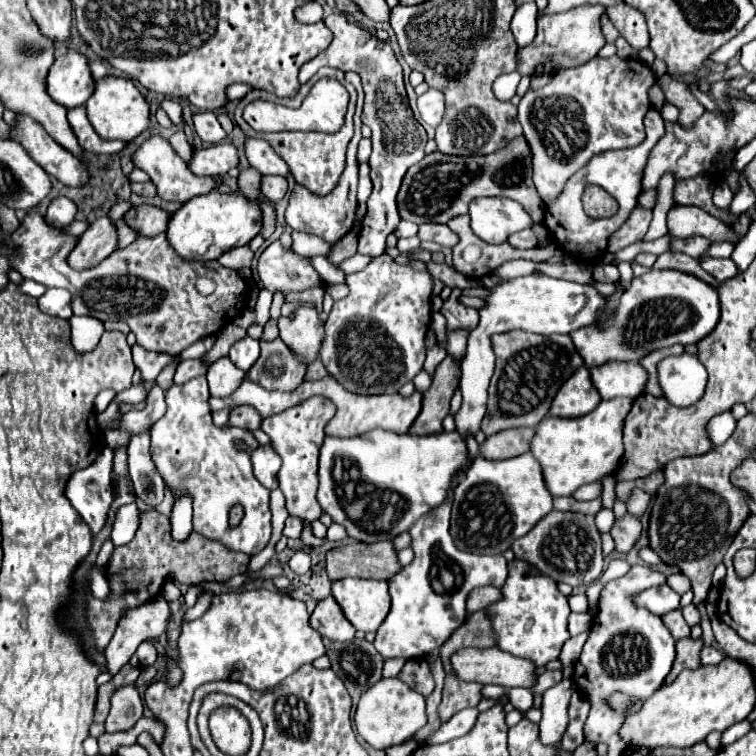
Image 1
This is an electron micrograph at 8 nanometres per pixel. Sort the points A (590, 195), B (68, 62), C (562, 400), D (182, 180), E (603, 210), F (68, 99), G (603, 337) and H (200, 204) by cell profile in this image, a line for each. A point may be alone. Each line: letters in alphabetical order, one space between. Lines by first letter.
A E
B F
C
D
G
H

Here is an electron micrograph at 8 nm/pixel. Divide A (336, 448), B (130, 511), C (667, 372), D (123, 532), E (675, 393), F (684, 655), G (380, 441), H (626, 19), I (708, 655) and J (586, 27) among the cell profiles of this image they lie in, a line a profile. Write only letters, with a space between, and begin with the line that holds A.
A G
B D
C E
F
H
I
J

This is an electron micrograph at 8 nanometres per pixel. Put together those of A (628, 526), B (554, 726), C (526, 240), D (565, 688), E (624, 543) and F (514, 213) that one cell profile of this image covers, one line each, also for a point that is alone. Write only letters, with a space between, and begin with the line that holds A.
A E
B D
C
F

